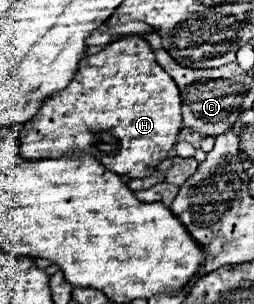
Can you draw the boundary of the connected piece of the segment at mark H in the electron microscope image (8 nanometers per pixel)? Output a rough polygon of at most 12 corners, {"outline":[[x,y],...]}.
{"outline":[[139,35],[81,59],[23,125],[25,159],[83,151],[143,179],[181,95]]}

